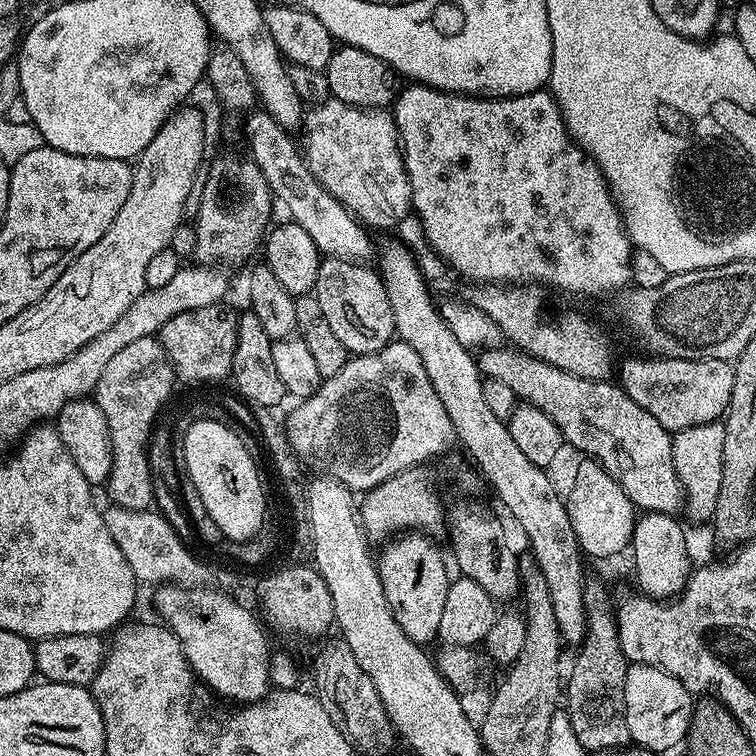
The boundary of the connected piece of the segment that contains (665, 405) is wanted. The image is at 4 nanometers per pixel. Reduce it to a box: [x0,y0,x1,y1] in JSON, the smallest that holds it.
[618,355,736,434]

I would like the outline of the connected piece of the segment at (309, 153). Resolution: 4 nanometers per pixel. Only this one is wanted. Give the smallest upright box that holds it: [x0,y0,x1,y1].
[302,98,412,229]

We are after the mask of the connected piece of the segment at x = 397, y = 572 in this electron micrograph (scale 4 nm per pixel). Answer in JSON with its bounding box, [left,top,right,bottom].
[378,530,450,646]

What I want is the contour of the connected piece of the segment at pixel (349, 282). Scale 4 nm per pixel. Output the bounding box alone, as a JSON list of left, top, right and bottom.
[314,256,396,356]

